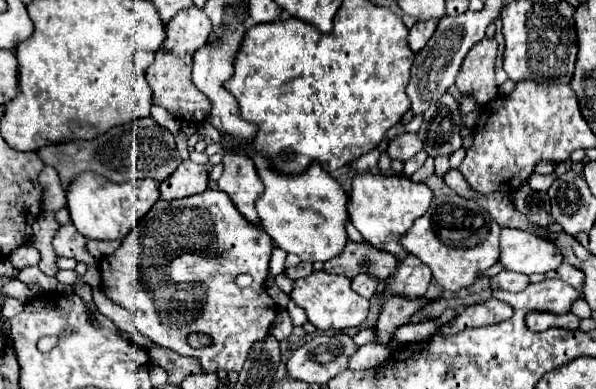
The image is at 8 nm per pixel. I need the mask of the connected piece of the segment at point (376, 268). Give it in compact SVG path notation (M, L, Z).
M348 240L340 256L334 256L332 260L324 262L324 272L344 274L348 278L354 278L360 272L364 272L374 280L380 280L380 284L386 284L388 278L396 272L396 266L398 260L390 252L380 252L378 248L372 248L372 244L368 242L360 244Z

